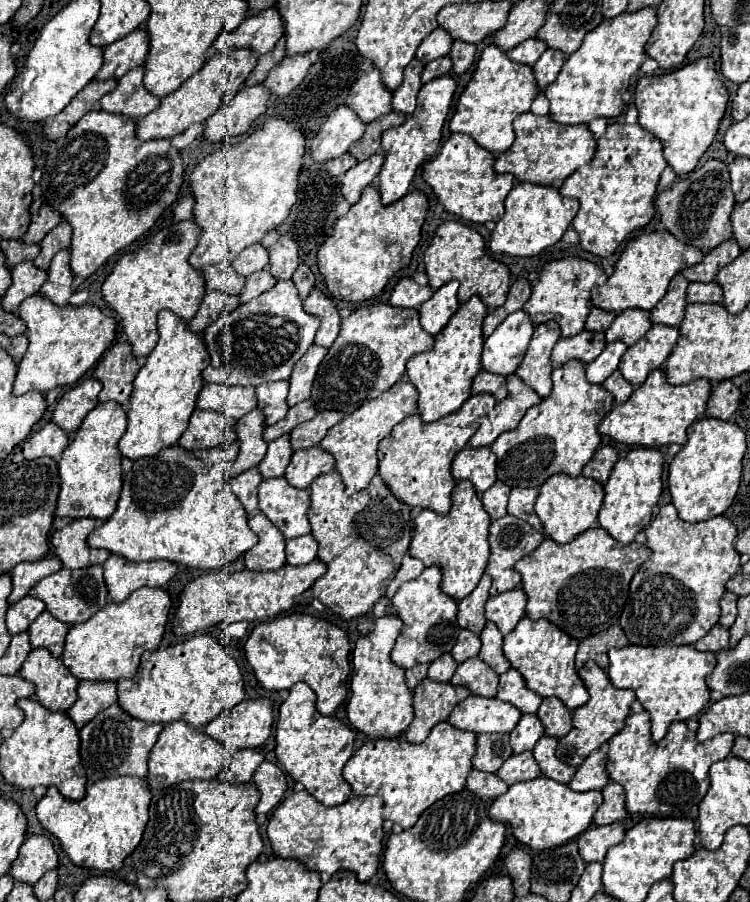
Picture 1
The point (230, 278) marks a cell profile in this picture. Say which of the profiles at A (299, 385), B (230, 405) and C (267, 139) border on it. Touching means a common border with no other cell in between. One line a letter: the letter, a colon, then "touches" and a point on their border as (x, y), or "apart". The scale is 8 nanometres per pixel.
A: apart
B: apart
C: touches (215, 264)

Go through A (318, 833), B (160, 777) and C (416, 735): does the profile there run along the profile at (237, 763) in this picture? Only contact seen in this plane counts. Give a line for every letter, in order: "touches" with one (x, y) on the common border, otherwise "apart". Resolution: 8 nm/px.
A: apart
B: touches (228, 765)
C: apart

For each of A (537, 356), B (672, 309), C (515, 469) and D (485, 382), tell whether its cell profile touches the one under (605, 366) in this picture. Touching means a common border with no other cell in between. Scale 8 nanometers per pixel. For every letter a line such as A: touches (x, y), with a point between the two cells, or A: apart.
A: apart
B: apart
C: touches (588, 379)
D: apart

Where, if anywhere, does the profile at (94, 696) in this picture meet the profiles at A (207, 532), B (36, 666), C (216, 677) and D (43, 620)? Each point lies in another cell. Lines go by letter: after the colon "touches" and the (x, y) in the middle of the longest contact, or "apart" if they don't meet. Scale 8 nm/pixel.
A: apart
B: touches (77, 696)
C: touches (116, 692)
D: apart

